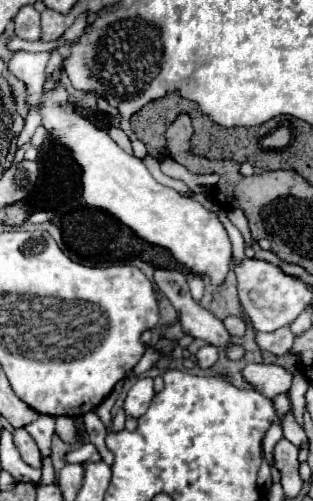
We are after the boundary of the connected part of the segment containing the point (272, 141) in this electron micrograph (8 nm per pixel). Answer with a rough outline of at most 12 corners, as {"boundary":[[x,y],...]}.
{"boundary":[[280,126],[262,139],[266,149],[276,150],[292,140],[292,126]]}

